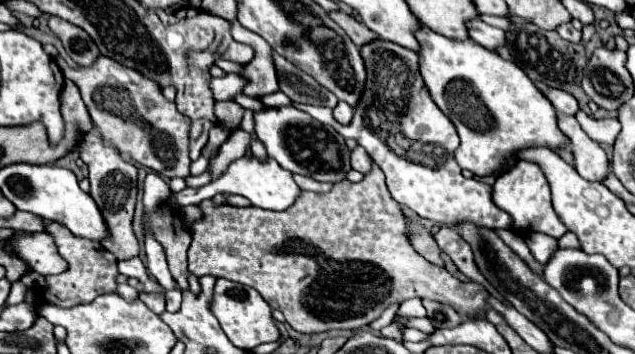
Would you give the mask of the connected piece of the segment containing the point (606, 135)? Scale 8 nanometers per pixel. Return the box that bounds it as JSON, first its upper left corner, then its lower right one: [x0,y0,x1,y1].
[575,109,619,145]

